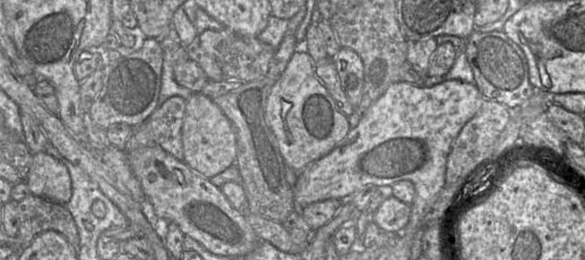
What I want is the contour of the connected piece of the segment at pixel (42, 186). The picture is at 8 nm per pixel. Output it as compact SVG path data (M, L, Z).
M45 152L32 155L25 184L31 195L43 197L65 205L72 196L72 183L68 168Z

